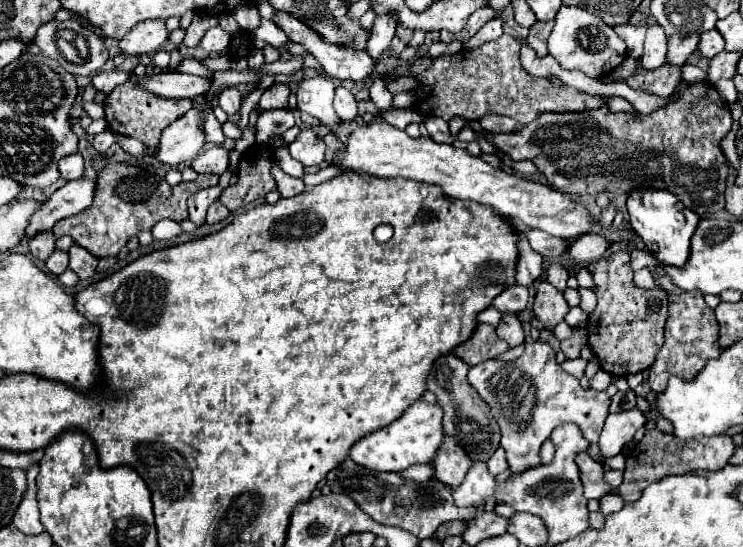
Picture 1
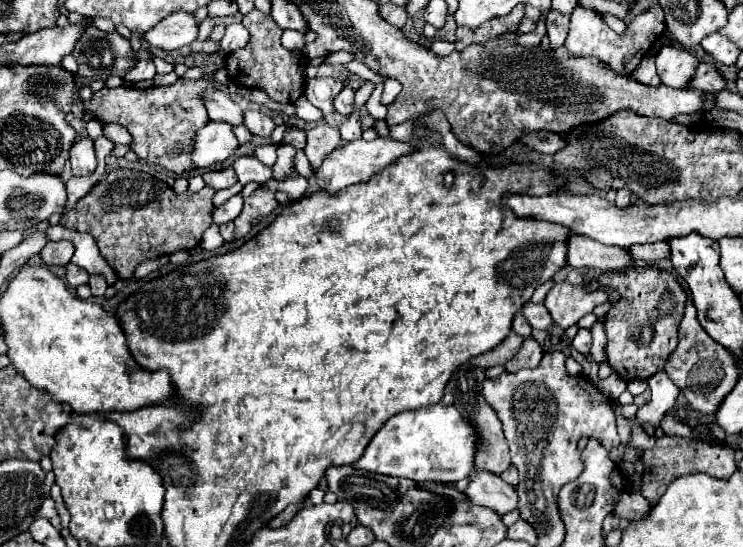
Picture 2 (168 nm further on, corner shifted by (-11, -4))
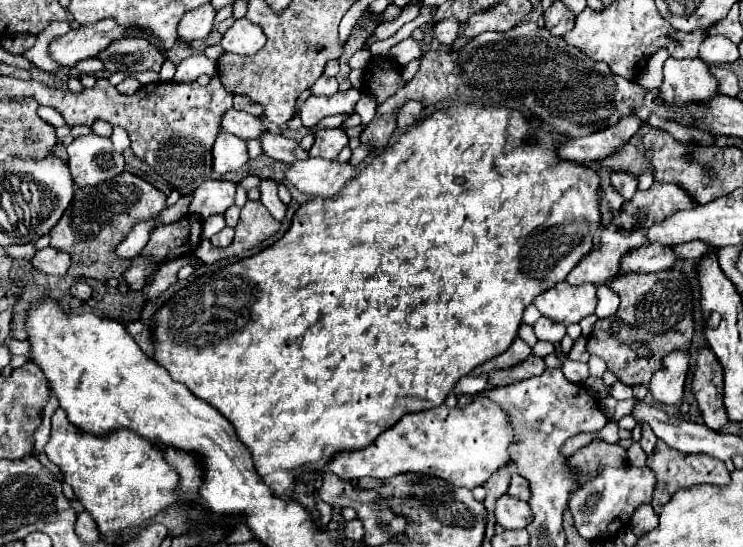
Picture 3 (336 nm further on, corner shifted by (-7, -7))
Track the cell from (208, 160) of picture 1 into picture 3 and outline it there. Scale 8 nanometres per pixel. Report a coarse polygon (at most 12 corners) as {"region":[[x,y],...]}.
{"region":[[203,181],[189,213],[207,219],[235,203],[233,181]]}

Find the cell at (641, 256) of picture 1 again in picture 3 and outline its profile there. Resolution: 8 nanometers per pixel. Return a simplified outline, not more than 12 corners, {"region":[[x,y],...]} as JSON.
{"region":[[707,345],[697,349],[691,391],[705,425],[727,423],[723,369]]}

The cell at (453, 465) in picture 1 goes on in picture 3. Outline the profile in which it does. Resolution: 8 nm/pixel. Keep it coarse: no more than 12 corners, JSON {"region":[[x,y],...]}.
{"region":[[501,495],[495,519],[505,529],[523,529],[531,521],[527,503]]}

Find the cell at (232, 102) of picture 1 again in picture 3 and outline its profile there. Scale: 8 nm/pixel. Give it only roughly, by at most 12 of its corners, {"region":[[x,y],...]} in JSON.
{"region":[[273,131],[261,133],[271,159],[293,165],[309,157],[297,141]]}

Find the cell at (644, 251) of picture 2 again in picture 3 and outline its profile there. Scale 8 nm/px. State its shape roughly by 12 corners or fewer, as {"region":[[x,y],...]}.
{"region":[[691,241],[673,247],[675,257],[700,258],[711,245]]}

